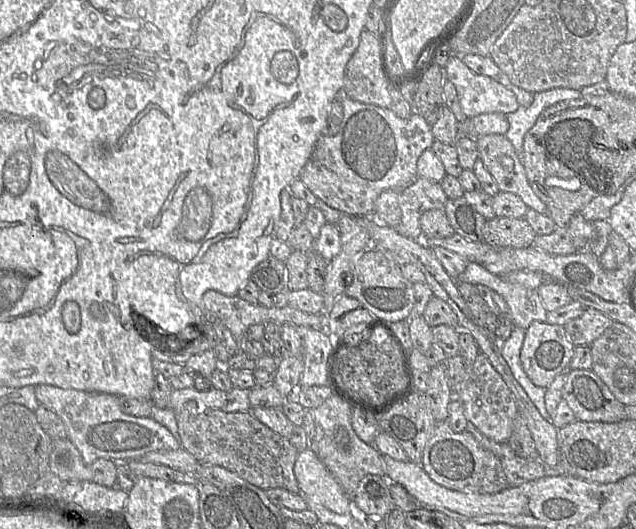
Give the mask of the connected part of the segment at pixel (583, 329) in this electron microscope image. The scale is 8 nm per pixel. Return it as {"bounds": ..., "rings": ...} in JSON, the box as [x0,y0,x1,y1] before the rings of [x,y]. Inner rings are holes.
{"bounds":[563,309,613,347],"rings":[[[586,309],[579,317],[566,323],[563,328],[574,347],[587,347],[599,338],[613,321],[595,309]]]}

